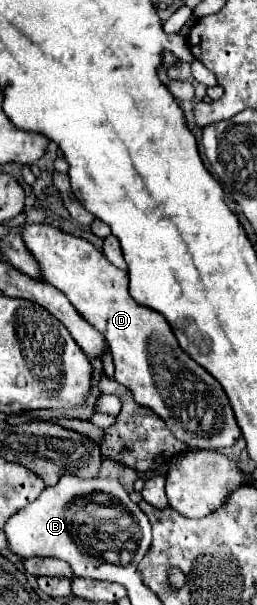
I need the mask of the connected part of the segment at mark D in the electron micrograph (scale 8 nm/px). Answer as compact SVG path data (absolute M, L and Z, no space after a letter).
M25 224L21 230L21 238L27 244L27 250L31 252L33 260L39 264L43 280L55 286L57 290L61 290L69 298L69 302L77 308L77 312L93 328L105 334L115 362L115 380L123 384L127 390L131 390L139 404L159 414L167 422L169 430L175 434L177 440L185 442L189 448L205 448L205 450L229 448L237 442L241 430L237 426L229 398L223 392L221 384L205 368L195 364L195 360L191 360L183 352L183 348L179 348L179 342L175 340L175 334L171 332L171 326L167 324L165 316L159 316L159 312L151 308L143 308L141 304L135 304L135 300L127 290L129 276L125 270L115 268L91 242L75 238L51 224Z

